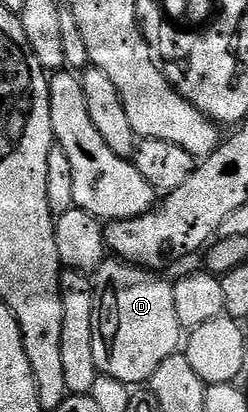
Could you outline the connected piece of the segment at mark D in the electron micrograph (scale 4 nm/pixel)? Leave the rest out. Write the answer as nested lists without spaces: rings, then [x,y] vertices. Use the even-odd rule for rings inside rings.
[[[115,258],[108,259],[94,273],[93,362],[97,362],[100,374],[129,386],[143,386],[151,381],[165,358],[180,351],[185,329],[177,318],[175,285],[159,276],[158,271],[137,268]]]

